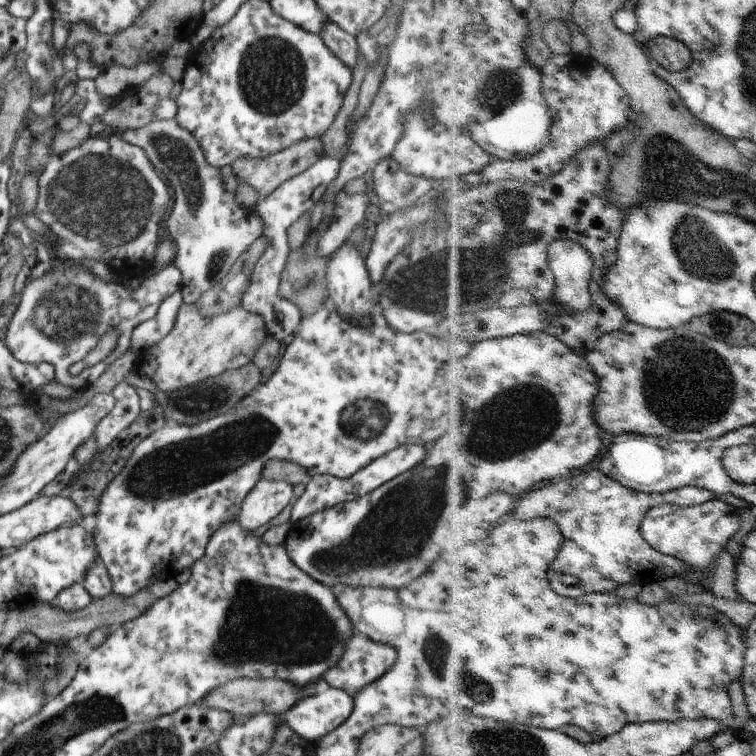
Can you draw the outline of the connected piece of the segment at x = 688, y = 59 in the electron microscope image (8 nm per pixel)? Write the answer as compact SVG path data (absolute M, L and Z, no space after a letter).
M657 37L647 47L651 52L652 59L658 59L672 72L686 70L694 62L693 52L682 41L672 37Z

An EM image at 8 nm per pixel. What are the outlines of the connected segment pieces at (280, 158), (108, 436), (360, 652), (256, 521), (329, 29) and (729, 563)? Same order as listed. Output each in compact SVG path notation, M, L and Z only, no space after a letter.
M320 138L306 139L297 142L291 147L282 149L275 155L264 157L263 159L241 158L235 160L231 166L236 176L250 184L259 192L260 199L271 195L283 182L302 174L308 167L315 165L324 156L323 144Z
M121 381L111 390L110 393L115 398L115 407L96 425L93 434L96 440L94 458L102 454L102 448L108 448L108 444L138 418L141 410L136 389Z
M355 632L347 642L344 654L339 663L328 669L323 676L323 682L330 687L345 690L350 696L367 687L370 683L384 676L390 668L399 664L397 650L390 645L374 642L370 638L361 638Z
M260 479L241 504L237 523L249 533L264 526L293 502L292 492L289 482Z
M326 21L319 32L327 47L336 53L338 59L342 59L351 71L355 67L356 57L359 54L357 38L344 32L335 22Z
M724 549L713 571L713 583L710 592L716 596L730 598L732 600L741 600L743 598L738 592L736 587L736 576L739 561L730 550Z

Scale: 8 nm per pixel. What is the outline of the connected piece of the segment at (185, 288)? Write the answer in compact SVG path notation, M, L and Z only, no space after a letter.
M166 119L166 120L154 120L149 125L143 126L139 129L126 129L125 131L118 130L118 128L112 128L108 125L105 125L102 121L97 122L95 125L91 126L89 136L96 137L104 137L107 139L107 136L114 131L119 132L119 137L122 137L124 140L127 140L130 144L139 146L144 150L146 156L152 161L154 168L166 179L169 183L170 189L172 190L173 204L172 204L172 212L168 215L168 220L166 220L166 226L168 226L168 232L170 232L170 236L172 236L172 240L174 242L174 251L175 257L173 258L173 264L178 267L178 270L181 272L181 293L184 296L184 299L187 302L195 303L198 299L201 298L202 294L204 294L208 289L211 289L213 285L218 285L219 282L234 268L234 262L237 258L243 254L243 252L260 236L263 234L265 229L264 221L258 216L258 213L254 210L254 208L242 208L236 203L236 195L234 191L229 191L225 189L224 181L221 175L221 169L218 167L212 166L205 157L203 148L200 146L200 143L196 140L196 137L185 128L182 128L178 121L174 119Z

